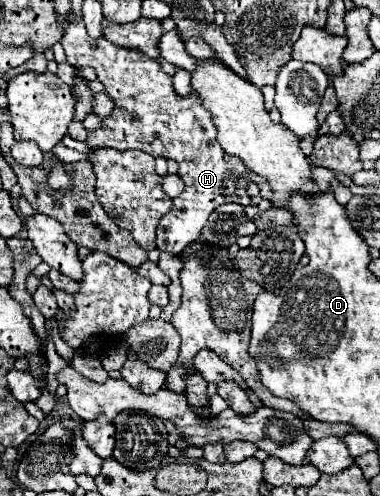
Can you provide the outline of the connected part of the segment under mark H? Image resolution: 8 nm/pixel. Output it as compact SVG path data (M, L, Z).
M68 20L68 28L60 42L66 50L66 60L76 68L92 66L108 96L116 102L114 116L104 118L104 126L92 132L86 142L92 148L108 146L116 150L142 150L154 158L172 158L180 166L178 176L184 180L186 188L172 200L172 210L158 222L156 246L160 250L180 254L190 242L196 242L208 222L208 216L218 206L226 202L240 202L244 206L250 204L250 196L246 194L250 170L240 158L222 150L216 140L216 128L210 120L210 112L206 112L194 92L180 96L172 86L172 76L166 74L156 60L116 46L106 38L90 38L82 22L74 24Z

